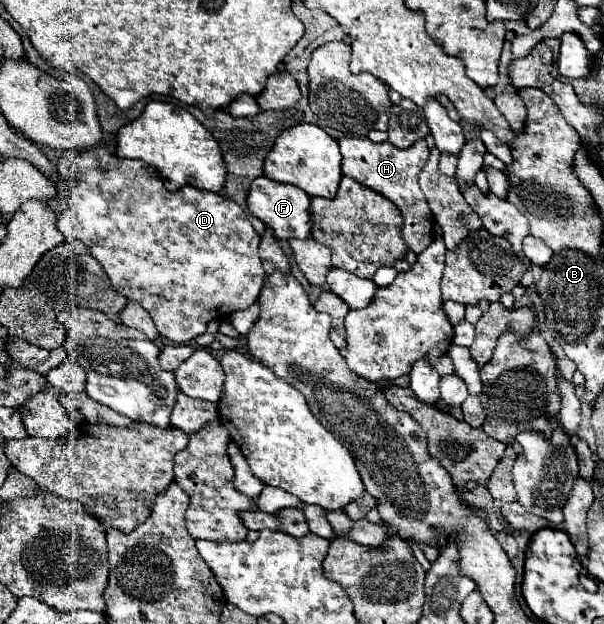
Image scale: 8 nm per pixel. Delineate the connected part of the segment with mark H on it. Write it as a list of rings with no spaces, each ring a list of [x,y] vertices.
[[[343,137],[343,139],[339,139],[339,149],[343,155],[343,163],[341,163],[343,175],[371,187],[373,191],[391,199],[399,207],[399,211],[403,215],[403,227],[401,227],[403,239],[405,239],[407,247],[419,255],[433,241],[431,209],[417,183],[417,177],[429,159],[427,143],[417,141],[415,145],[411,145],[407,149],[397,149],[391,143],[375,143],[371,139]]]

